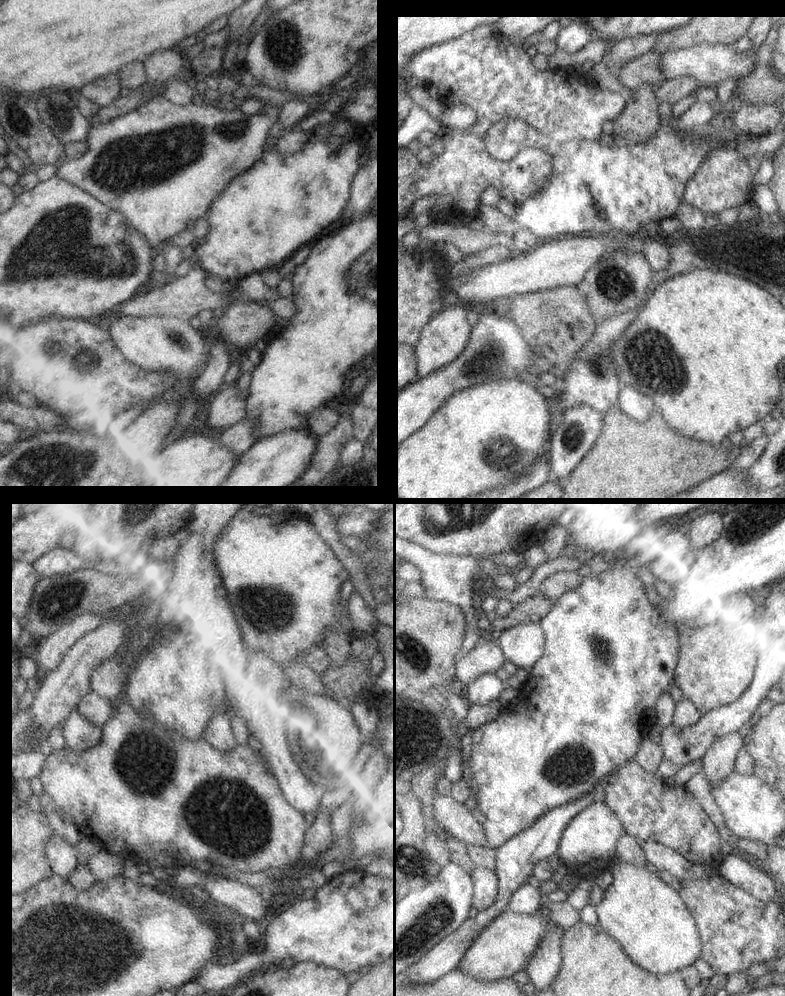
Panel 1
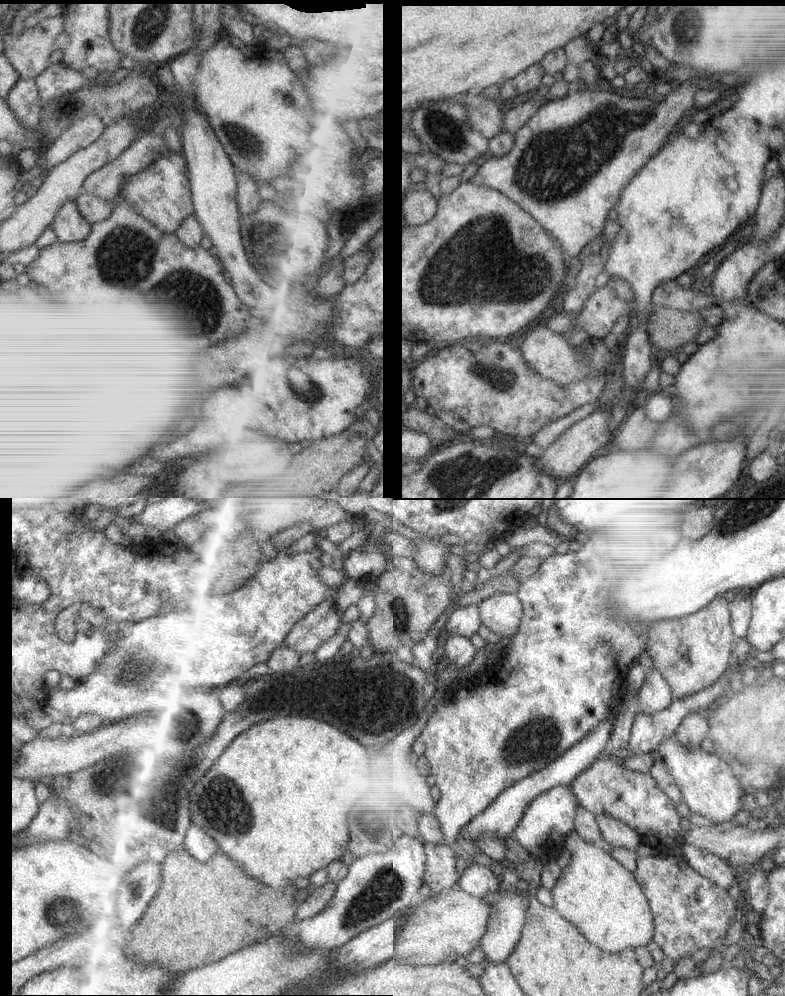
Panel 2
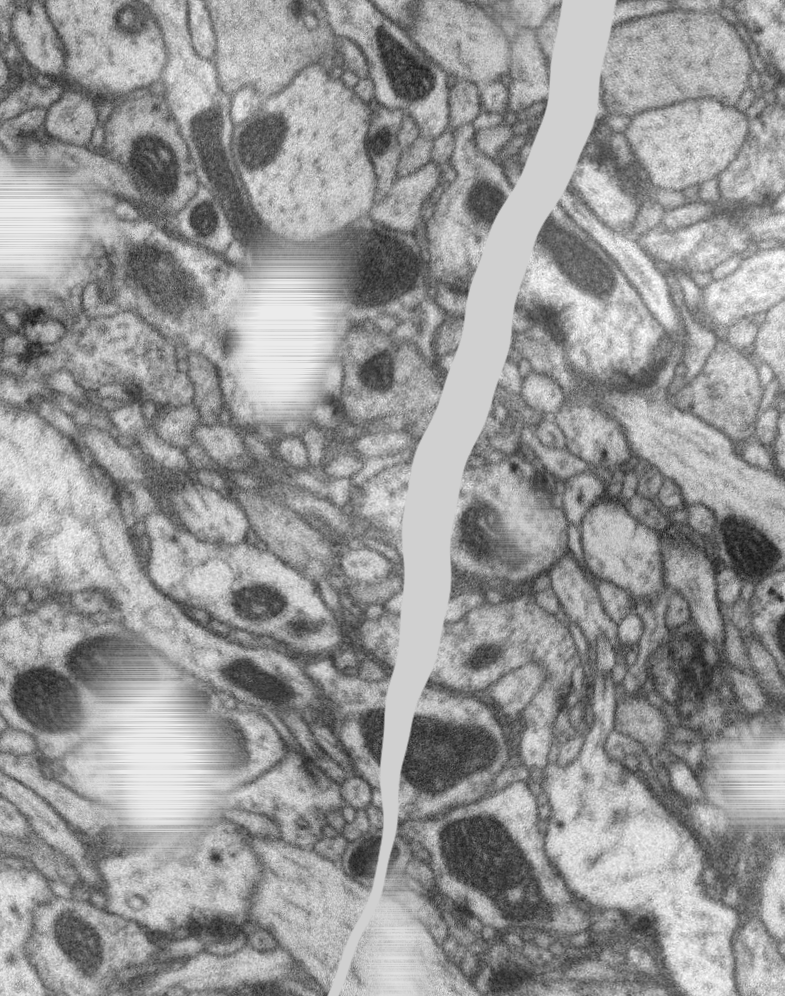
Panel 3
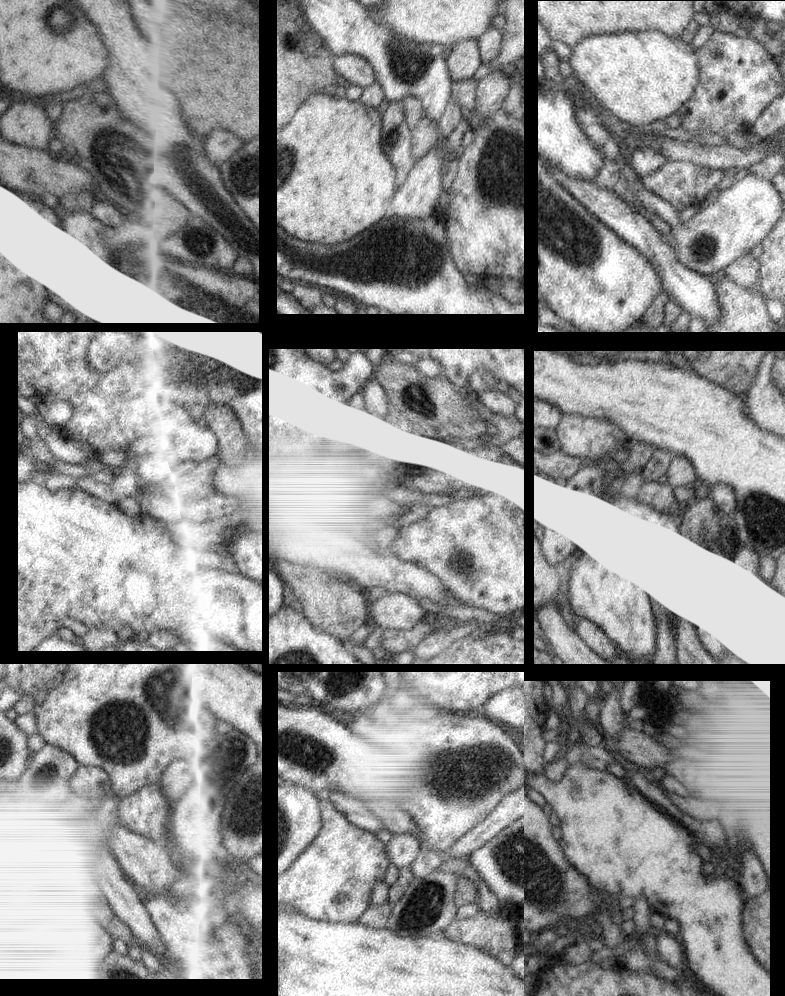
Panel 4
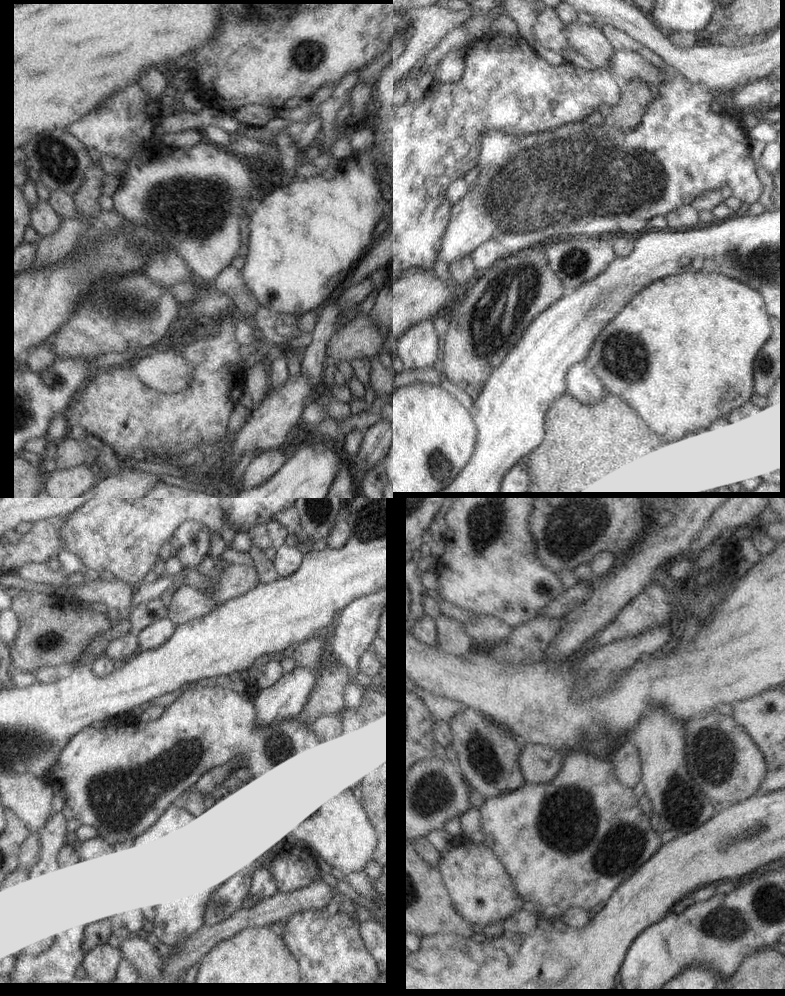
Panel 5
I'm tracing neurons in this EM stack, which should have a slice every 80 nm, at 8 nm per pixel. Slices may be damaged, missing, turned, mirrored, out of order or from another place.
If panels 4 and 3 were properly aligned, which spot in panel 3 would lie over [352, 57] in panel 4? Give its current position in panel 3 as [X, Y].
[348, 43]

